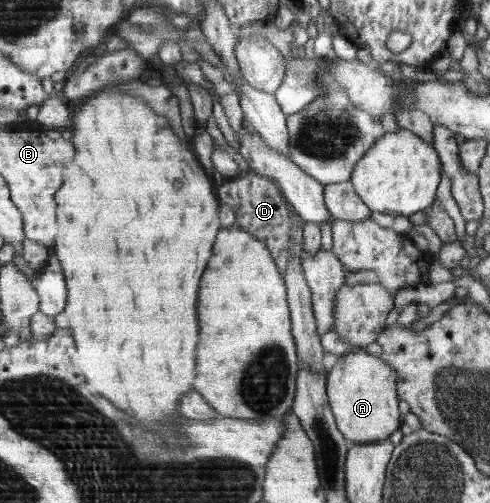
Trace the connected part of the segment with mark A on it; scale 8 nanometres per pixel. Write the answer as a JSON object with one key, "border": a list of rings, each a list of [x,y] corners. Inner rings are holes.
{"border":[[[365,348],[338,356],[326,379],[332,411],[349,445],[389,439],[396,430],[402,428],[398,370],[381,356],[372,356]]]}

